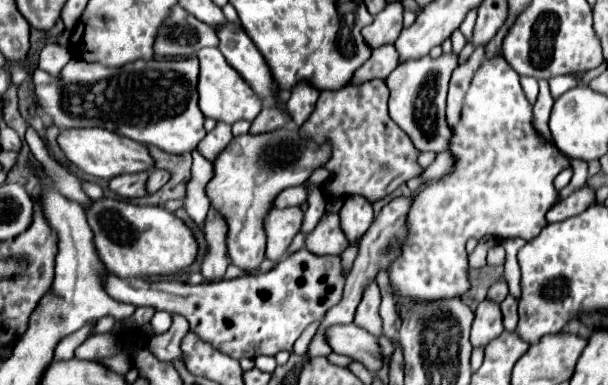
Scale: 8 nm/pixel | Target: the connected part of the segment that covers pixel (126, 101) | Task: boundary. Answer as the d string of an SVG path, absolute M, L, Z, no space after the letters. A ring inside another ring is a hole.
M70 60L58 76L52 76L40 68L34 70L34 94L38 98L40 108L52 118L54 126L60 130L68 128L106 128L110 132L118 132L120 136L132 138L140 144L154 144L170 154L192 152L198 142L206 136L202 124L202 112L196 104L196 76L198 76L198 60L136 60L122 68L104 68L102 64L84 64L84 60Z

